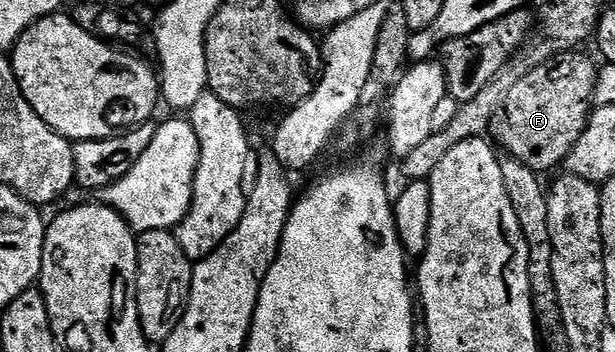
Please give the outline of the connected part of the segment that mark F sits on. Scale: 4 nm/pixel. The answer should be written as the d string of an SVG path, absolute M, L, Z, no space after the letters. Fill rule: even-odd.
M577 50L561 52L535 66L535 70L523 74L523 78L507 90L501 104L493 111L487 131L492 143L535 173L549 172L556 164L558 167L589 122L593 83L599 68L581 54Z

